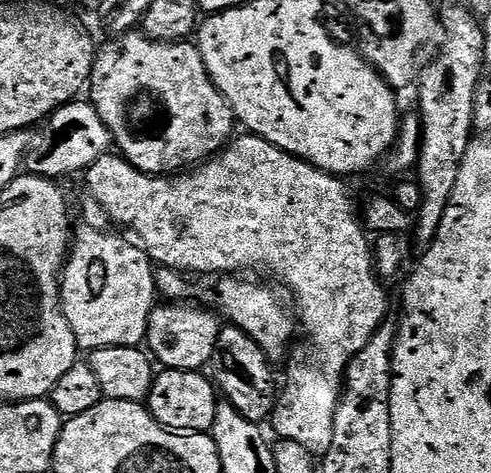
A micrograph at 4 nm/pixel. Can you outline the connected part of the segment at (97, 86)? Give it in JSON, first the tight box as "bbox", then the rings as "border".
{"bbox":[90,31,234,175],"border":[[[131,31],[112,40],[116,41],[110,42],[105,49],[101,48],[95,55],[90,78],[90,91],[92,89],[90,104],[98,111],[102,123],[106,123],[108,134],[112,136],[112,145],[118,150],[119,156],[126,158],[131,165],[143,173],[175,175],[181,171],[191,170],[193,167],[217,156],[220,150],[229,141],[233,140],[234,132],[232,133],[232,125],[234,126],[234,118],[232,116],[232,108],[228,100],[222,96],[218,91],[218,87],[210,79],[200,50],[195,44],[188,41],[151,41],[150,38],[145,37],[143,32],[140,31]]]}

